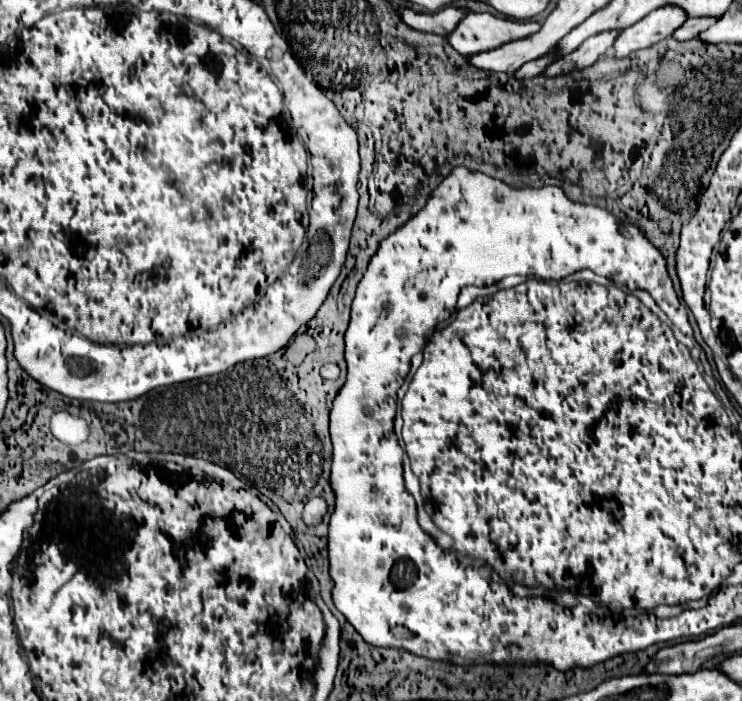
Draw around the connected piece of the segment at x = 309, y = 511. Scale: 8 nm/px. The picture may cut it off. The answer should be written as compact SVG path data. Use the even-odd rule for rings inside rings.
M312 498L306 506L304 506L304 512L302 512L302 522L308 524L308 526L316 526L322 516L326 514L326 502L322 498Z

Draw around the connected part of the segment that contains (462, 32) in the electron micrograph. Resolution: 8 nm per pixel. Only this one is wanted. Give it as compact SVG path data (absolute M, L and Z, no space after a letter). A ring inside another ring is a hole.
M468 14L446 36L446 42L462 56L468 56L492 50L494 46L502 46L516 38L526 38L536 30L540 30L540 24L534 20L516 22L492 14Z

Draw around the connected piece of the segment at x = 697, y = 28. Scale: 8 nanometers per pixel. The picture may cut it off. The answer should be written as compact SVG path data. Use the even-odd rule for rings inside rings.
M690 18L690 20L686 20L686 22L672 34L672 38L676 38L676 40L692 40L692 38L696 38L702 30L710 28L714 22L716 22L714 18Z

